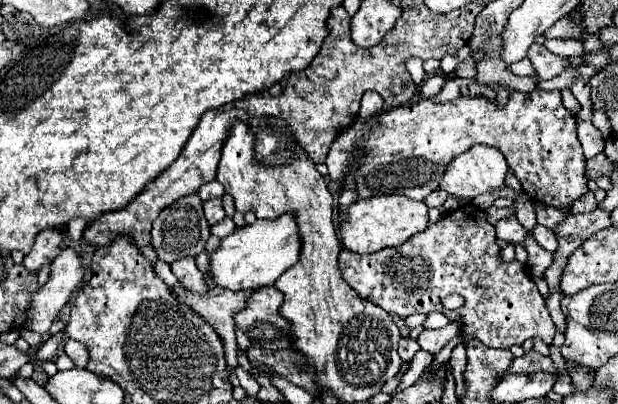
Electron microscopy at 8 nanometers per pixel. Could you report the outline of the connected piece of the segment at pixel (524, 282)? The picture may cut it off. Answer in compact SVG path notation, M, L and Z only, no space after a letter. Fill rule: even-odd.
M457 208L449 212L445 218L441 218L437 224L429 222L429 226L421 234L415 234L403 246L385 248L369 256L343 250L339 254L339 260L341 260L345 282L363 300L369 300L381 306L389 314L397 314L405 318L411 314L429 314L437 310L437 312L443 312L451 322L461 326L459 336L463 336L463 340L475 338L491 348L509 348L513 344L523 344L529 338L541 338L547 346L551 346L553 336L555 336L555 326L553 326L553 320L549 316L543 296L539 294L533 278L525 272L525 266L517 260L503 262L499 258L499 250L501 248L497 246L496 231L487 222L487 214L483 210L469 212L467 208ZM449 294L461 294L465 298L465 304L453 312L443 310L441 298Z

